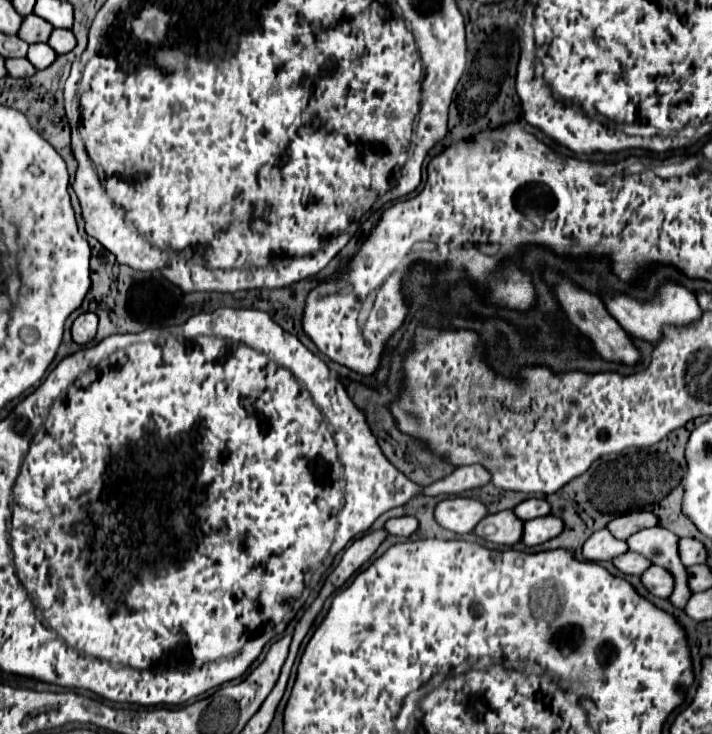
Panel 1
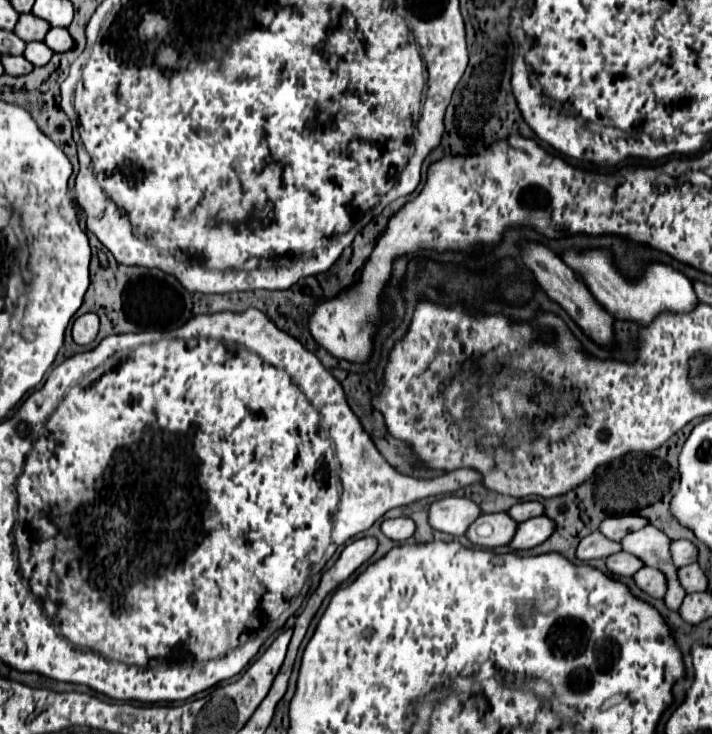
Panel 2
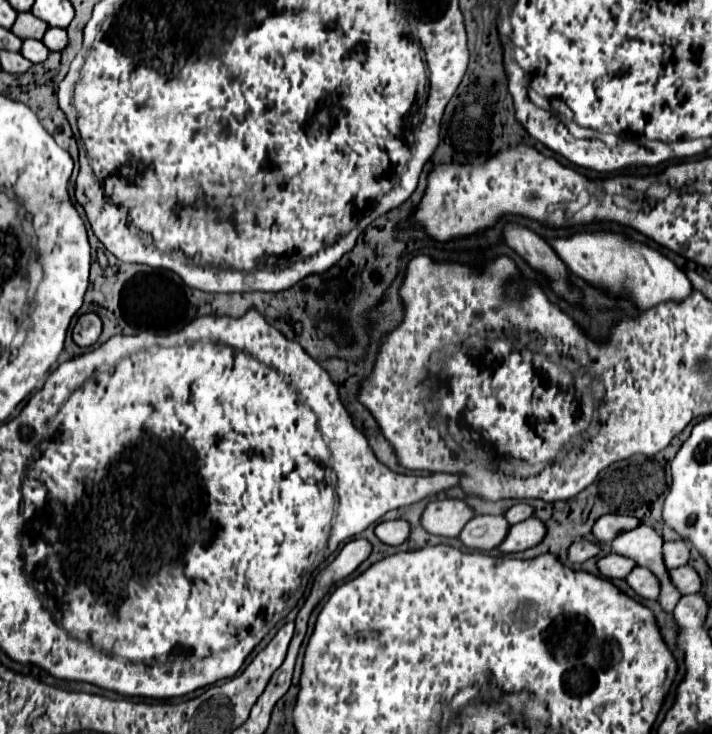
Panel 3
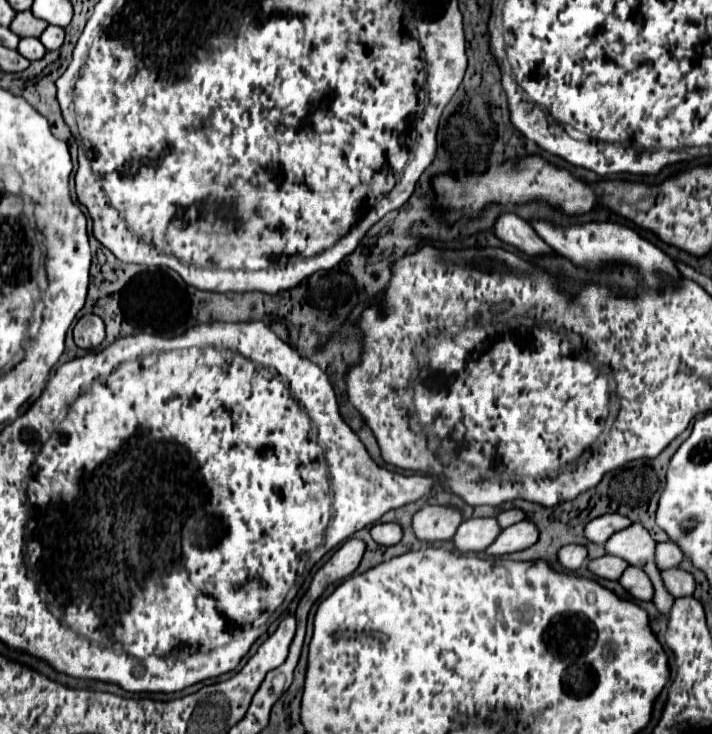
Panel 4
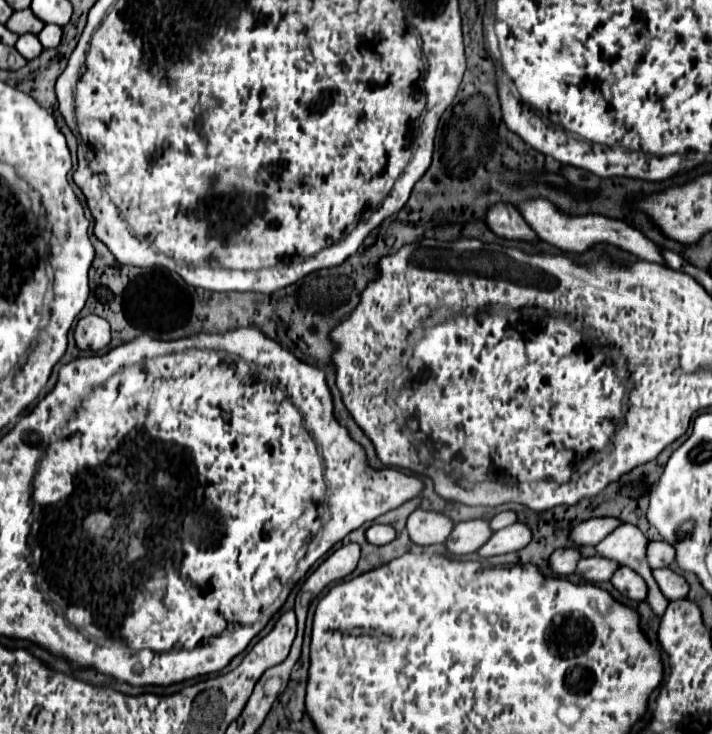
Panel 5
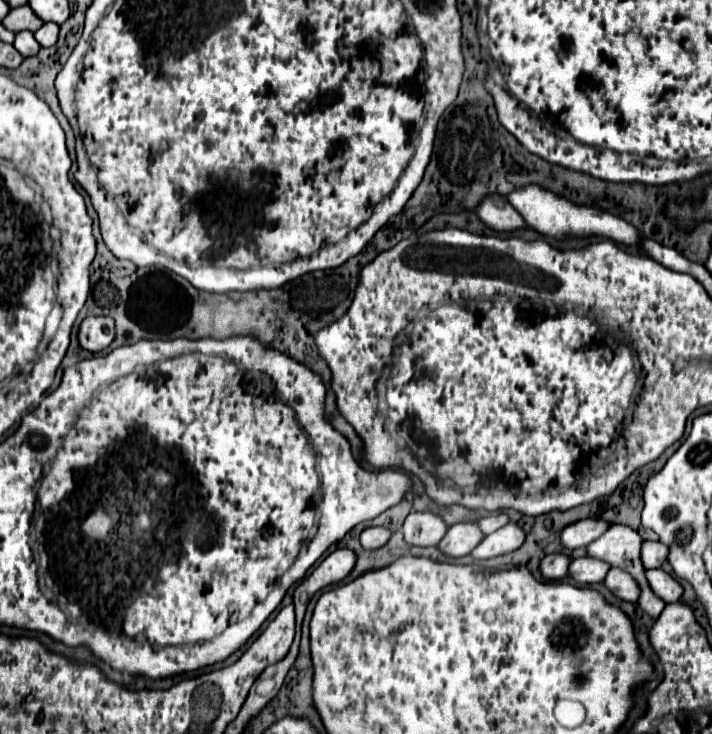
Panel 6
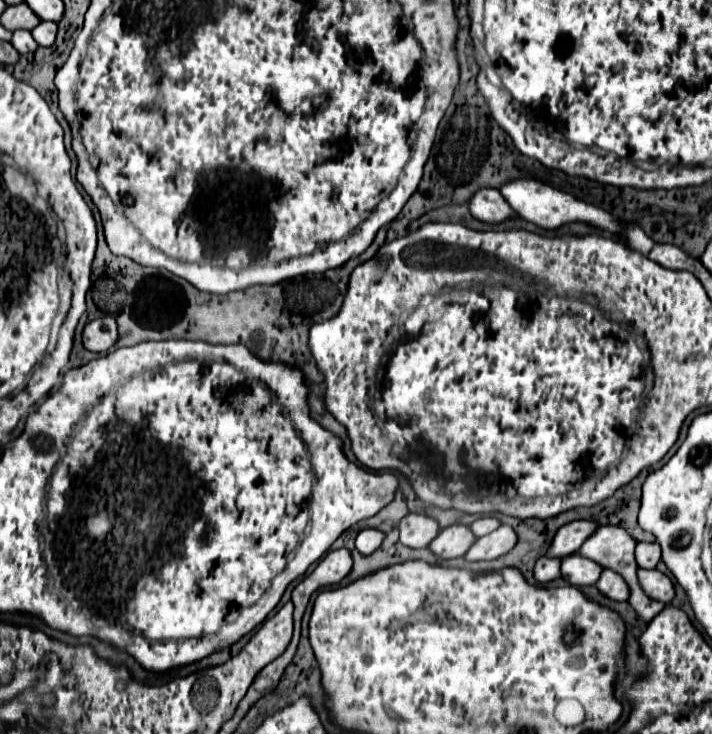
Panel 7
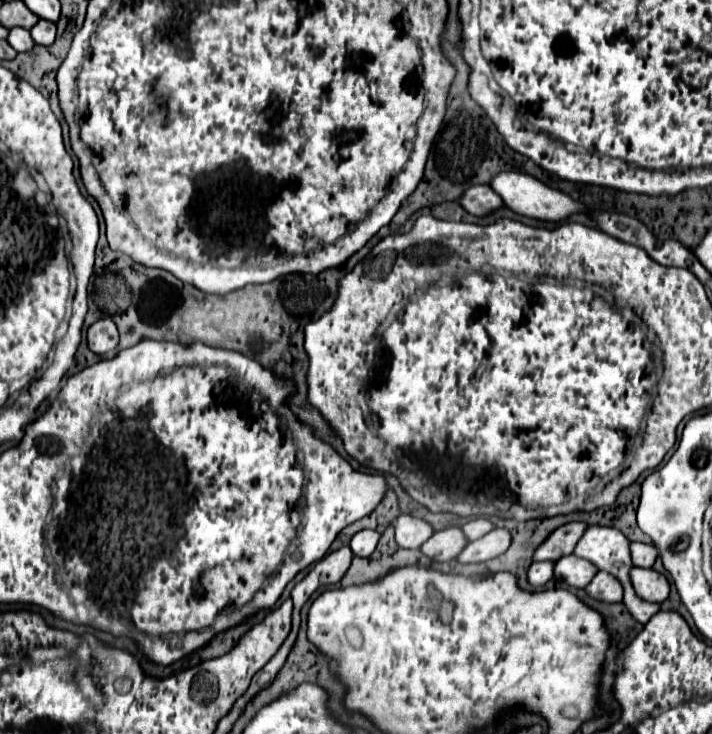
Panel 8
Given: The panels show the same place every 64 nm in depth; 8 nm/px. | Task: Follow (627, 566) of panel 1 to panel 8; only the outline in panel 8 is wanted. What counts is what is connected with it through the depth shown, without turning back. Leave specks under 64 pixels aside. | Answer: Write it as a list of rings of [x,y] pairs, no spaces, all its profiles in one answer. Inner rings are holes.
[[[574,554],[564,556],[554,564],[554,578],[556,580],[562,578],[572,588],[584,588],[596,572],[598,570],[594,564],[590,564],[588,560],[582,560]]]

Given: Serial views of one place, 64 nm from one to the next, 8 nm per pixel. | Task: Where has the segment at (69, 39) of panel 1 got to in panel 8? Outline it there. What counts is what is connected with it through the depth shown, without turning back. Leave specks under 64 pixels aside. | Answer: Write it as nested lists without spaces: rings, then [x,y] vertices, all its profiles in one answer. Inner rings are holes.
[[[38,20],[38,24],[30,28],[30,34],[32,34],[32,40],[36,44],[50,46],[56,38],[56,24],[50,20]]]

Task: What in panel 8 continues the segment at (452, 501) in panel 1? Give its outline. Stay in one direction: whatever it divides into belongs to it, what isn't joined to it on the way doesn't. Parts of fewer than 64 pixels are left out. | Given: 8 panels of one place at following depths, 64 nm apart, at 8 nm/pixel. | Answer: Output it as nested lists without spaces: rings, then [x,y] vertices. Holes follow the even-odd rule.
[[[400,514],[394,522],[394,536],[400,548],[420,548],[432,536],[432,526],[420,518],[412,518],[408,514]]]

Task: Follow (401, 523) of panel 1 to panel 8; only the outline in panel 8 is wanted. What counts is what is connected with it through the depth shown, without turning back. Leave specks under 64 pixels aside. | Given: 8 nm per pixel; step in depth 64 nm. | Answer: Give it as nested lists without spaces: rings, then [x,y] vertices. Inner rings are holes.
[[[360,530],[352,536],[350,540],[350,550],[354,552],[354,556],[370,556],[378,544],[378,538],[380,534],[378,532],[372,532],[372,530]]]

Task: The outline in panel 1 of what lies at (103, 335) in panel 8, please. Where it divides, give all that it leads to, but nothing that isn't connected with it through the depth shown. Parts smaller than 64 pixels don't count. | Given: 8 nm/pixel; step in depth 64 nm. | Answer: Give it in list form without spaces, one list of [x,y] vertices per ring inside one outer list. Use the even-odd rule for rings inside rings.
[[[94,312],[80,314],[72,324],[72,338],[76,344],[88,344],[94,340],[98,328],[98,316]]]

